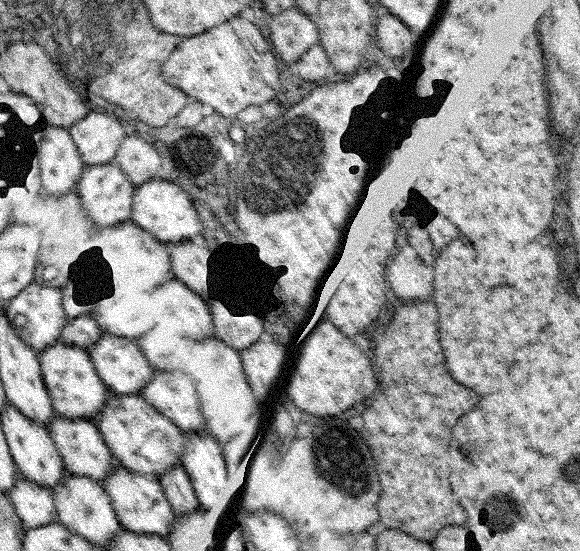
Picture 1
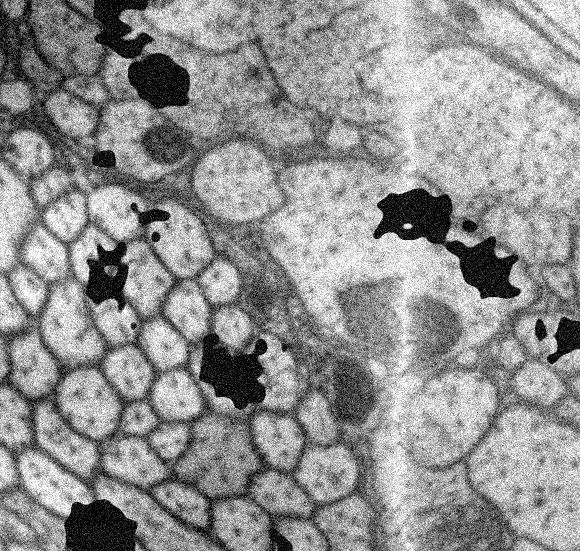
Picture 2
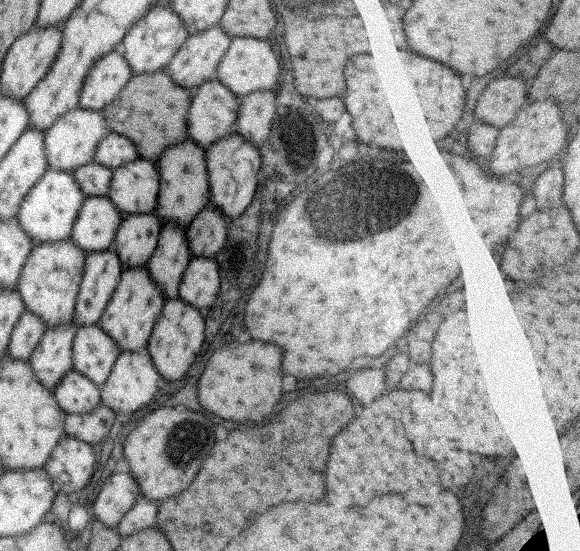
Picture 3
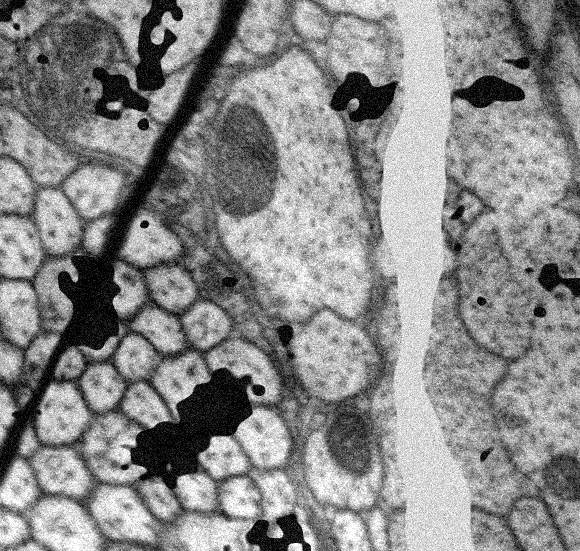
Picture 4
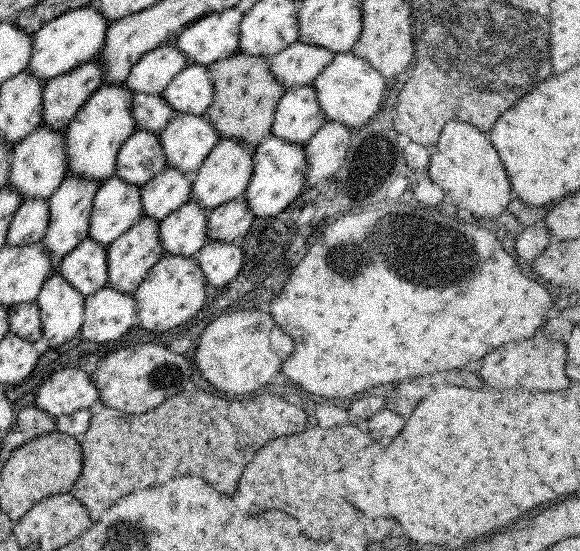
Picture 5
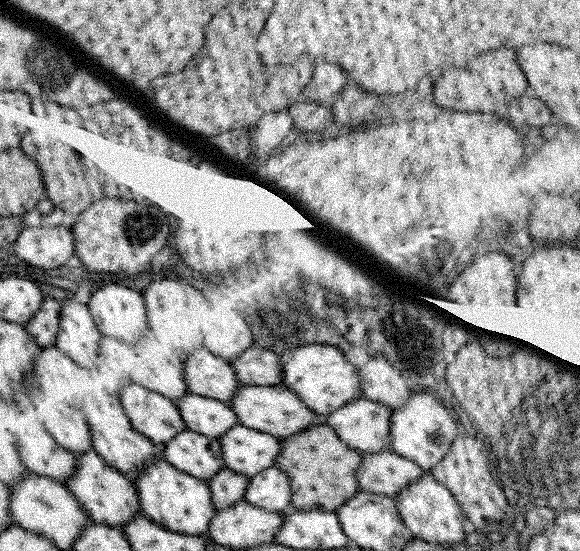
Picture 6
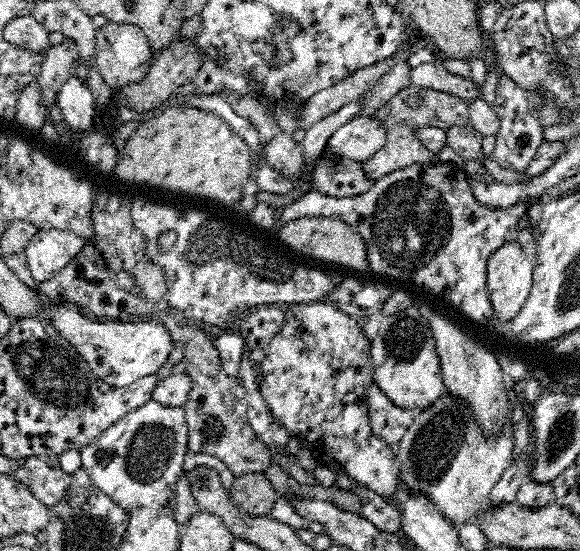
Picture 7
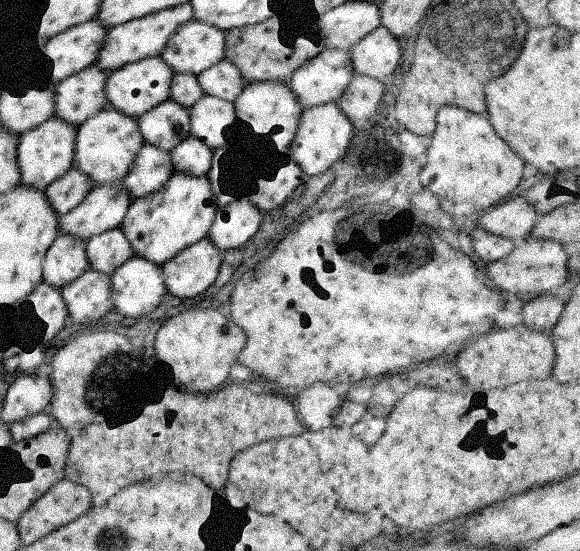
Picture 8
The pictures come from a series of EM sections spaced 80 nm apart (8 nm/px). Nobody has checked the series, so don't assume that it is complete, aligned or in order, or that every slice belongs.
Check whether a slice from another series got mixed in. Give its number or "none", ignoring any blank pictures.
7

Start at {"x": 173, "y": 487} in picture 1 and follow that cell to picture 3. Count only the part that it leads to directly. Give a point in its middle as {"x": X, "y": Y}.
{"x": 29, "y": 331}

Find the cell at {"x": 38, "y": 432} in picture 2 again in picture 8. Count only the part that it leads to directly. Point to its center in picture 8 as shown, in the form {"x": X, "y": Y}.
{"x": 145, "y": 38}

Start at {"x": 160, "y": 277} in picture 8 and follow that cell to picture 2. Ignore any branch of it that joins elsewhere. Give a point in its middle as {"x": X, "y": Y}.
{"x": 122, "y": 211}

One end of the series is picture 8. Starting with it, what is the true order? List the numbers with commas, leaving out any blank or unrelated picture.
8, 1, 4, 3, 2, 6, 5

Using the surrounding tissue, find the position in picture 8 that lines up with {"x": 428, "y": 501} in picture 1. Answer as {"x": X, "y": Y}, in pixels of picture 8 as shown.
{"x": 104, "y": 468}

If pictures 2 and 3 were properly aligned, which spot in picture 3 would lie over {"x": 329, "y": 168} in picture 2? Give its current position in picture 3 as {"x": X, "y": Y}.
{"x": 347, "y": 360}

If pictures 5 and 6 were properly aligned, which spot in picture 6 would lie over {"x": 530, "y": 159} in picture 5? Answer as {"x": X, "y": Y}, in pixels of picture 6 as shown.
{"x": 544, "y": 293}

